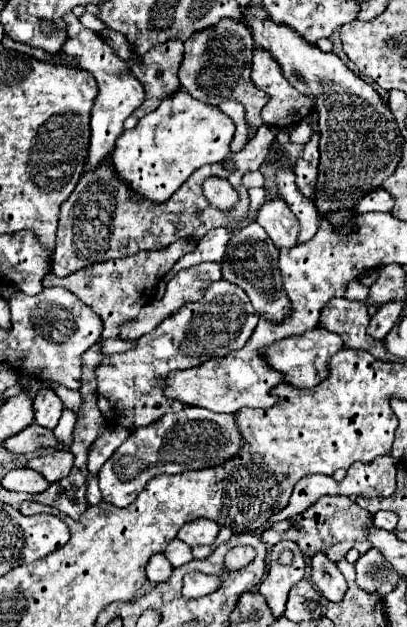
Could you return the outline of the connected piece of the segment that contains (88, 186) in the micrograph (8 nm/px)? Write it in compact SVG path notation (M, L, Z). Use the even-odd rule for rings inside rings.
M262 125L256 137L252 137L240 153L232 155L234 163L238 165L236 171L226 171L220 163L204 165L200 167L200 171L188 177L188 181L180 187L180 191L176 191L176 195L172 195L172 199L168 199L168 203L162 203L162 205L154 205L142 197L134 199L128 187L116 177L110 161L104 161L94 171L84 173L80 183L76 185L76 191L72 191L72 195L60 209L56 251L52 257L54 275L66 277L92 263L136 255L138 251L158 251L178 239L198 241L208 231L218 227L226 227L230 231L236 229L238 223L246 219L248 207L250 207L248 189L242 185L240 179L246 171L260 169L266 155L272 151L274 137L276 137L276 129L270 125ZM208 177L222 177L222 179L228 179L228 183L232 183L232 187L238 193L238 201L232 209L220 211L204 197L202 183Z

